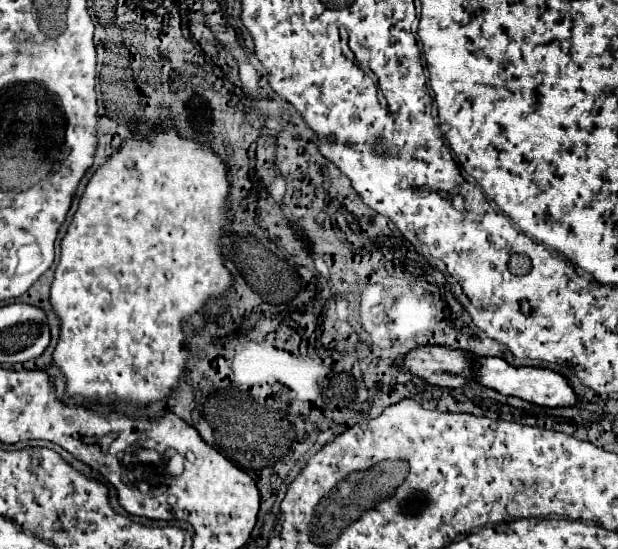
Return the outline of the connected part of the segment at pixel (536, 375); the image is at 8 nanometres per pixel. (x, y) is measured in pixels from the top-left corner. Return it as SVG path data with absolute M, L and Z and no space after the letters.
M476 357L476 381L498 393L514 395L542 407L572 407L580 401L578 393L572 389L570 381L564 375L550 369L512 367L500 357Z

